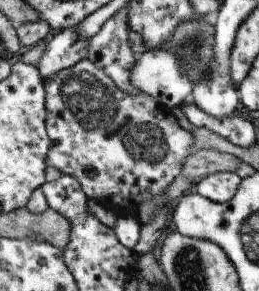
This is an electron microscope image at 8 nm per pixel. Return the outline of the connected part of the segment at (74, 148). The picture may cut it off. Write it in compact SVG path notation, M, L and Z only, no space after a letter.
M88 59L80 60L76 65L55 74L49 80L44 80L45 87L45 106L48 111L45 122L47 134L50 140L50 149L48 150L45 162L47 166L56 167L62 174L75 177L81 185L86 197L102 203L112 209L117 217L138 219L139 206L146 204L151 200L160 200L165 193L165 189L178 177L183 168L183 163L191 154L193 144L193 135L186 129L183 129L172 112L171 108L164 104L158 103L147 93L140 92L132 95L122 91L105 71L98 69Z

